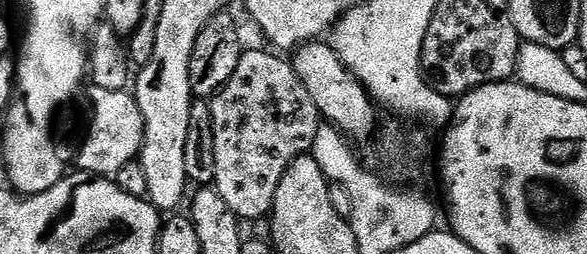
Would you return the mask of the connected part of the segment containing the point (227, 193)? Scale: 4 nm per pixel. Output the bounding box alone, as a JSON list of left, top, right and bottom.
[209,50,323,221]

